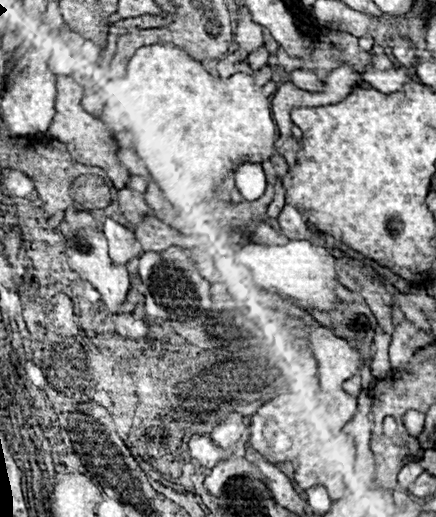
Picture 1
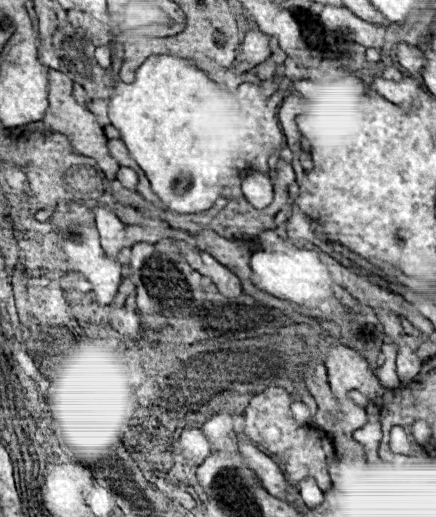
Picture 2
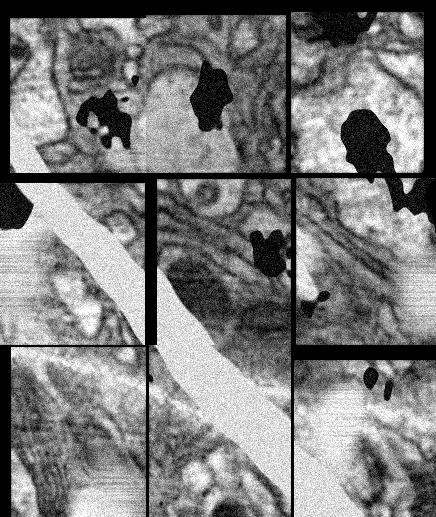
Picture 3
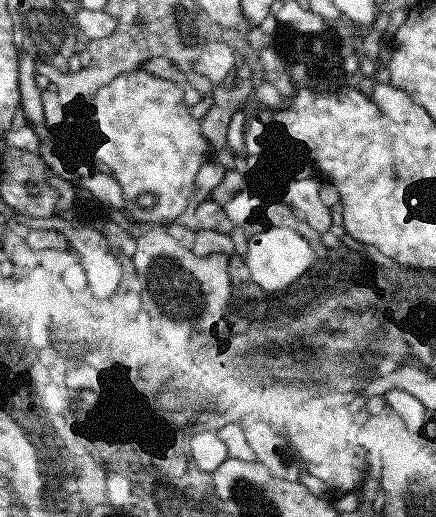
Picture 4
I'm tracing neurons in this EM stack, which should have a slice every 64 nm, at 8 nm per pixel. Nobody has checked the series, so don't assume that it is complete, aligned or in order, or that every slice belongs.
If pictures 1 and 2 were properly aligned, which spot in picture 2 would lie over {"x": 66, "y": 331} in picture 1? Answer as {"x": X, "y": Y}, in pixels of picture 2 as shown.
{"x": 58, "y": 321}

